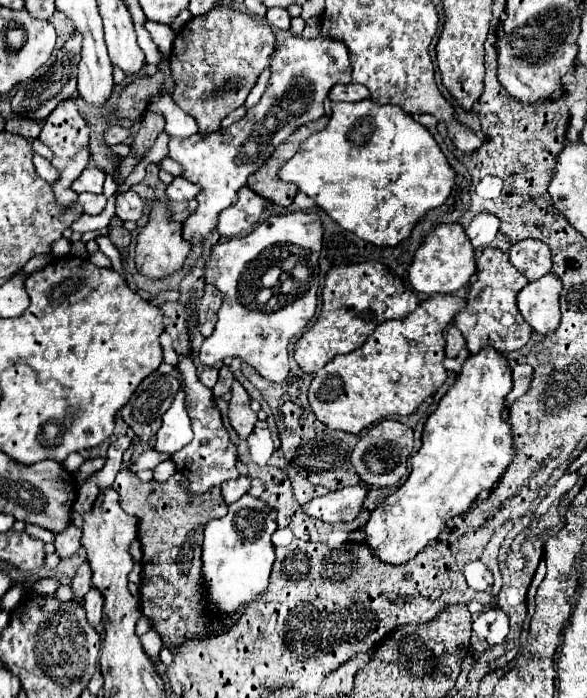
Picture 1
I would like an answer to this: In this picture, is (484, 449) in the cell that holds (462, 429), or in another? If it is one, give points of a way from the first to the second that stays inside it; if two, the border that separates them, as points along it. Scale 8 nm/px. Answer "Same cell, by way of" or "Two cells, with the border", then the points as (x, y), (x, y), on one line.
Same cell, by way of (472, 442)

